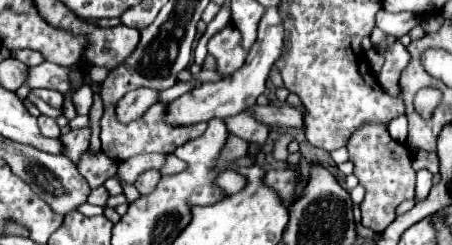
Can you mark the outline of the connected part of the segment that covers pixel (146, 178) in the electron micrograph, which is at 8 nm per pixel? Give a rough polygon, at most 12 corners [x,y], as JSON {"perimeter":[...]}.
{"perimeter":[[145,171],[139,175],[135,187],[141,195],[155,191],[161,173]]}

